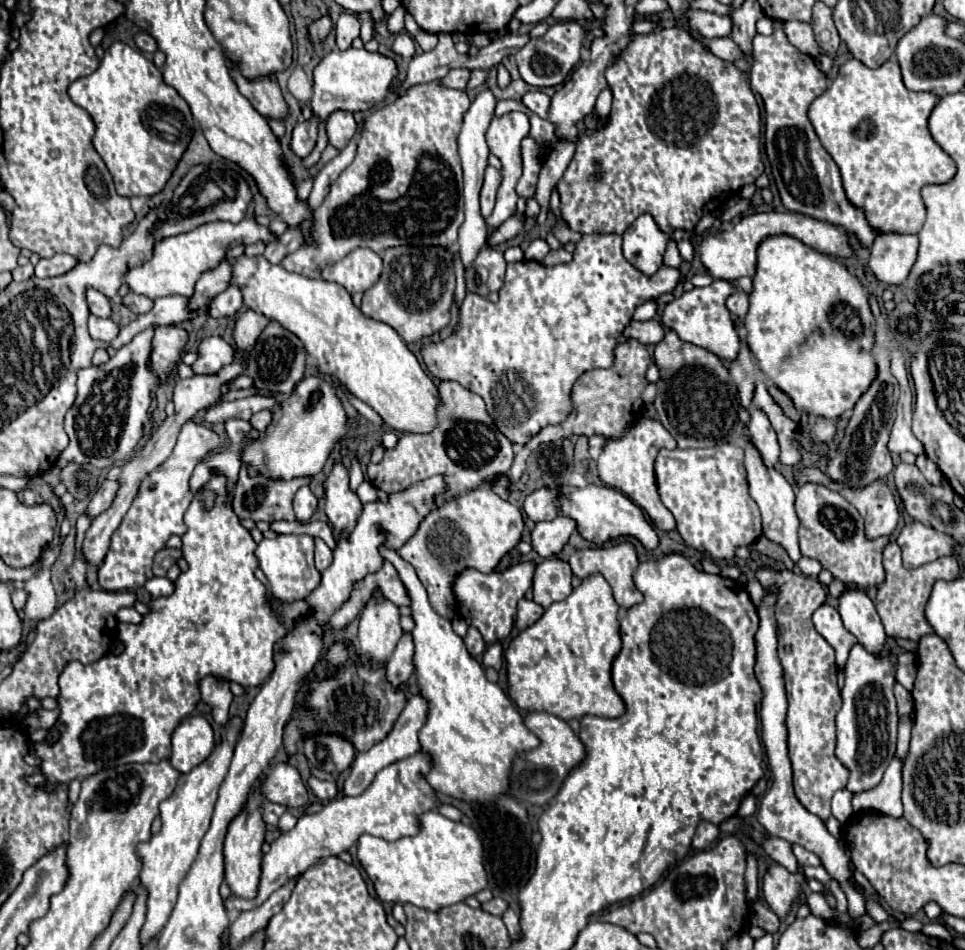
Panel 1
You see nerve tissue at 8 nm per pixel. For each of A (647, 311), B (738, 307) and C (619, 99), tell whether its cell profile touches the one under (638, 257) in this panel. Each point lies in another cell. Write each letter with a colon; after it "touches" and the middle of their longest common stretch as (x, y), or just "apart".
A: apart
B: apart
C: touches (652, 219)

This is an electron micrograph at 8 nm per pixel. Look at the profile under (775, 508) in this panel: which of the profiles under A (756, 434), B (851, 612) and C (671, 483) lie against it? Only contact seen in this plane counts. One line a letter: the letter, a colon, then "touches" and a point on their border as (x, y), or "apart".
A: touches (758, 451)
B: apart
C: touches (748, 490)

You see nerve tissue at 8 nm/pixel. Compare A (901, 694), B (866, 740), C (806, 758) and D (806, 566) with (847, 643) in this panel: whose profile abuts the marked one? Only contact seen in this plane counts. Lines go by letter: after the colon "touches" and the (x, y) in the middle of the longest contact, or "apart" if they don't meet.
A: apart
B: touches (848, 655)
C: touches (823, 636)
D: apart

